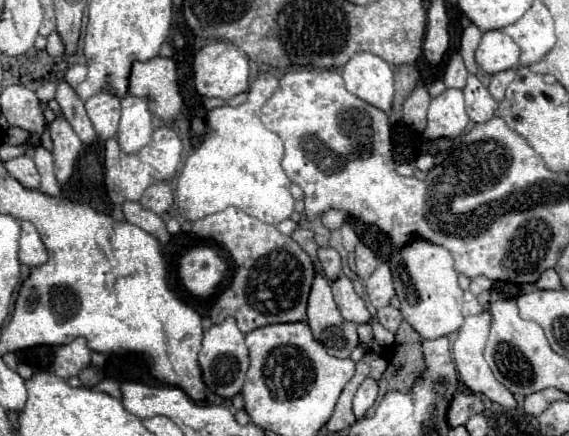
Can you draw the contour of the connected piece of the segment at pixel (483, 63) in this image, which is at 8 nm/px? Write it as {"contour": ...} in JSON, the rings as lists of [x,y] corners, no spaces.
{"contour":[[[486,31],[476,51],[476,61],[486,73],[500,73],[518,65],[518,45],[502,31]]]}

